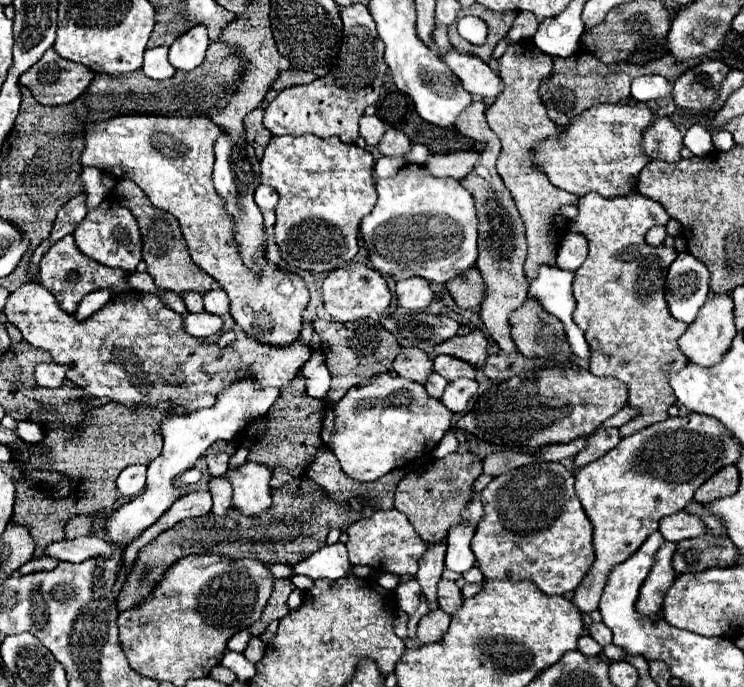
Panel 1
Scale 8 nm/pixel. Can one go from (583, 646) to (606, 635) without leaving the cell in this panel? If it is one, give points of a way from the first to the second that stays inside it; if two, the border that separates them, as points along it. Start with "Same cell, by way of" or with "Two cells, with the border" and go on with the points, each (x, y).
Two cells, with the border (585, 631), (592, 638), (594, 638), (594, 640), (596, 640), (596, 642), (598, 642), (600, 646), (603, 647)

